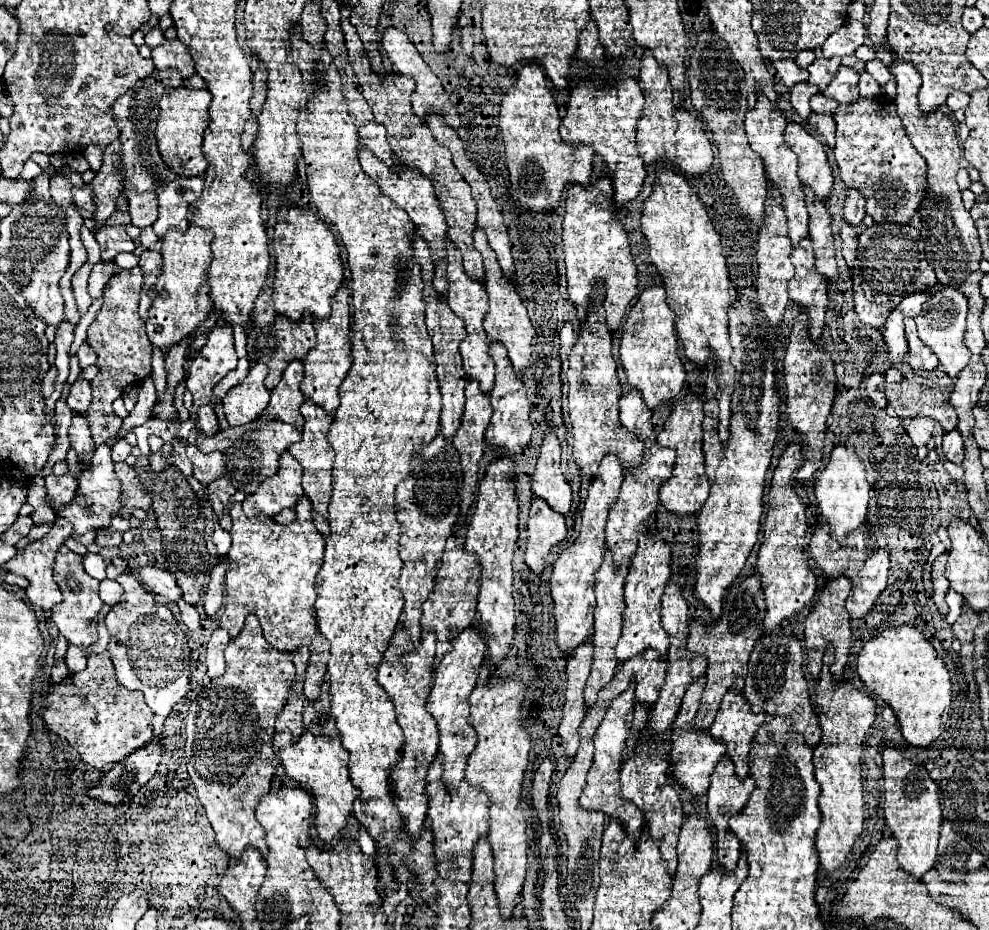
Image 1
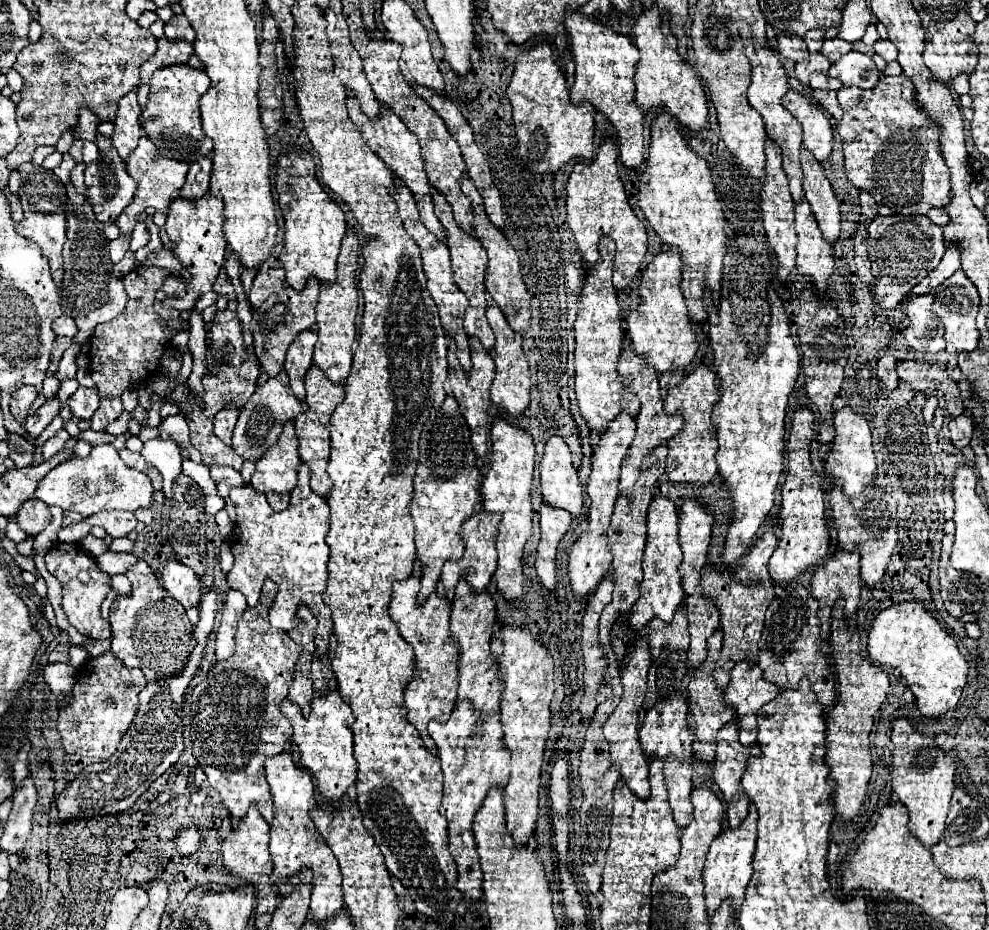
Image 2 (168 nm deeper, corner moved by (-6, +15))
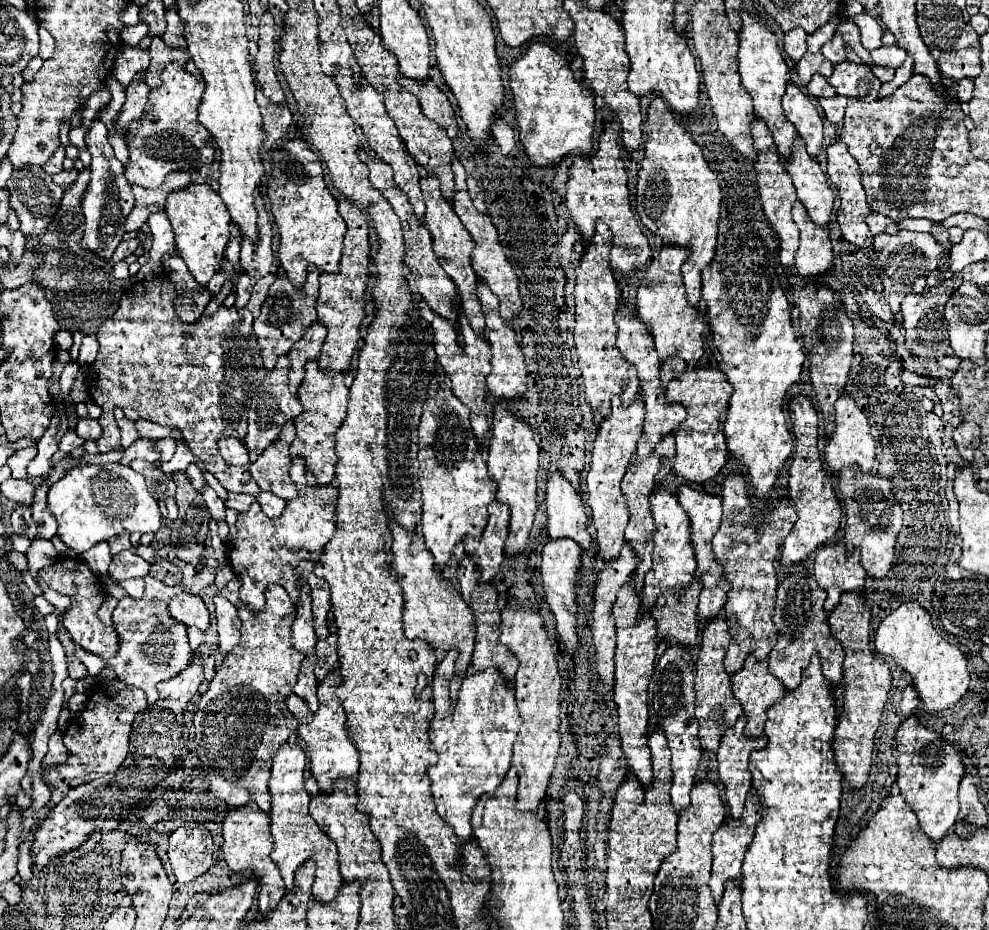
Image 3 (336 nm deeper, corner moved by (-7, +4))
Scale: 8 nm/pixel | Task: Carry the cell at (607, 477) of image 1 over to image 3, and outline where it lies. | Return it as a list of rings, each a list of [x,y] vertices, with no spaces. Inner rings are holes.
[[[640,394],[634,396],[632,404],[628,408],[622,406],[622,398],[616,396],[612,400],[610,414],[602,420],[598,428],[598,436],[594,440],[592,448],[592,462],[588,472],[588,504],[592,508],[592,522],[598,532],[598,546],[604,548],[604,562],[614,560],[624,546],[624,528],[628,524],[628,506],[620,490],[622,476],[626,472],[626,466],[630,464],[632,454],[636,452],[636,444],[642,434],[642,422],[644,422],[644,398]]]

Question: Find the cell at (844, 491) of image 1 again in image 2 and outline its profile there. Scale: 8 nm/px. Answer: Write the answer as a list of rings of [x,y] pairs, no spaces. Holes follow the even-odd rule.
[[[843,407],[835,413],[835,441],[833,449],[825,459],[825,473],[833,481],[841,481],[841,491],[847,499],[857,497],[867,485],[875,479],[875,457],[873,457],[873,445],[871,445],[871,431],[863,417],[853,413],[849,407]]]

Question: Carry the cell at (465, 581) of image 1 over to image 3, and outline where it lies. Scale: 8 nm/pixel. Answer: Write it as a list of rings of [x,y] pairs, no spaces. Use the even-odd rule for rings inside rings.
[[[492,502],[488,506],[490,518],[481,536],[481,548],[478,549],[478,567],[480,572],[484,572],[484,580],[490,582],[504,558],[504,542],[508,538],[508,520],[510,520],[510,510],[502,502]]]

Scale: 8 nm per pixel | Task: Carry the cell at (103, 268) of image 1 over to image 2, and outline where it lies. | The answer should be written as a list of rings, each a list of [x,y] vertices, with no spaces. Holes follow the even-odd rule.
[[[121,235],[109,243],[109,255],[111,255],[113,263],[119,263],[125,257],[125,253],[129,251],[129,241],[131,241],[131,237]]]

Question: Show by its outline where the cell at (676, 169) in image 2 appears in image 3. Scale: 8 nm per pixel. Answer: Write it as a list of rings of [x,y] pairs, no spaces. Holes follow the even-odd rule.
[[[654,98],[648,108],[644,156],[638,174],[636,210],[642,224],[646,224],[666,244],[674,242],[690,248],[690,258],[682,264],[682,280],[688,302],[698,308],[702,286],[700,274],[702,268],[710,264],[716,250],[722,190],[718,176],[710,170],[700,146],[694,142],[684,124],[674,118],[662,98]]]

